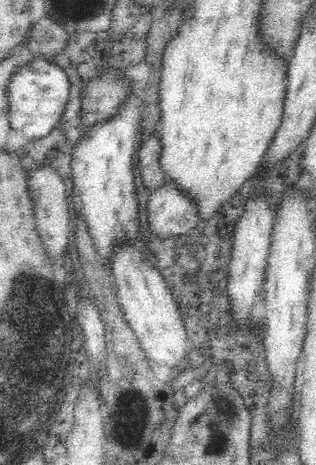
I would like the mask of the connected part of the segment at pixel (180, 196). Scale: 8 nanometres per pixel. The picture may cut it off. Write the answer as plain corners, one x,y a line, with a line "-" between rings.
174,180
151,191
147,210
152,232
160,237
184,235
201,220
198,198

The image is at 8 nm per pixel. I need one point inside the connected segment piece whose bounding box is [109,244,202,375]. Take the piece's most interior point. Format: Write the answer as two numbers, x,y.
149,307

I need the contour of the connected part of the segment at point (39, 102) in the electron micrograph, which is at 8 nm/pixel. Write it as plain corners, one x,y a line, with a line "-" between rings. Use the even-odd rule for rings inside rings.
38,57
30,64
26,64
20,69
18,75
12,76
11,83
8,84
8,95
10,95
10,124
14,130
22,132
28,138
42,138
50,134
59,124
64,113
64,108
70,100
70,79
67,72
60,64
51,62
49,59

